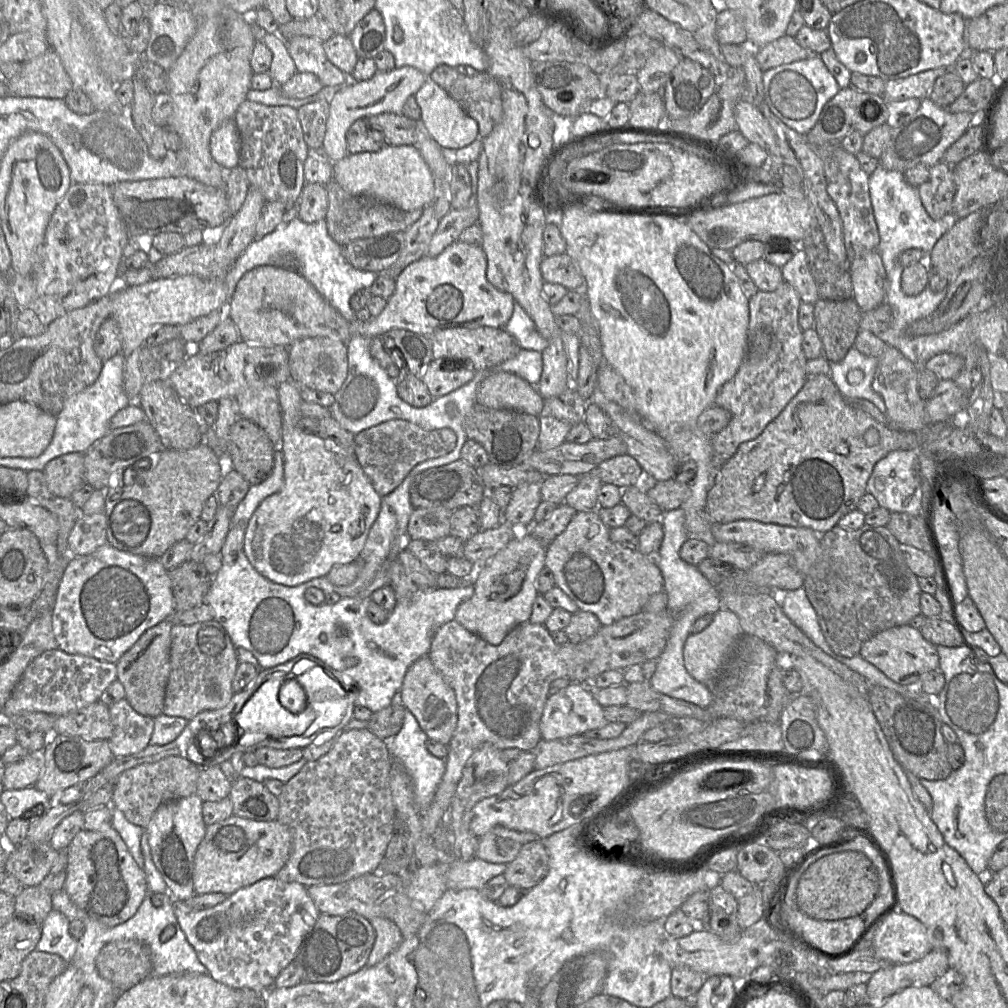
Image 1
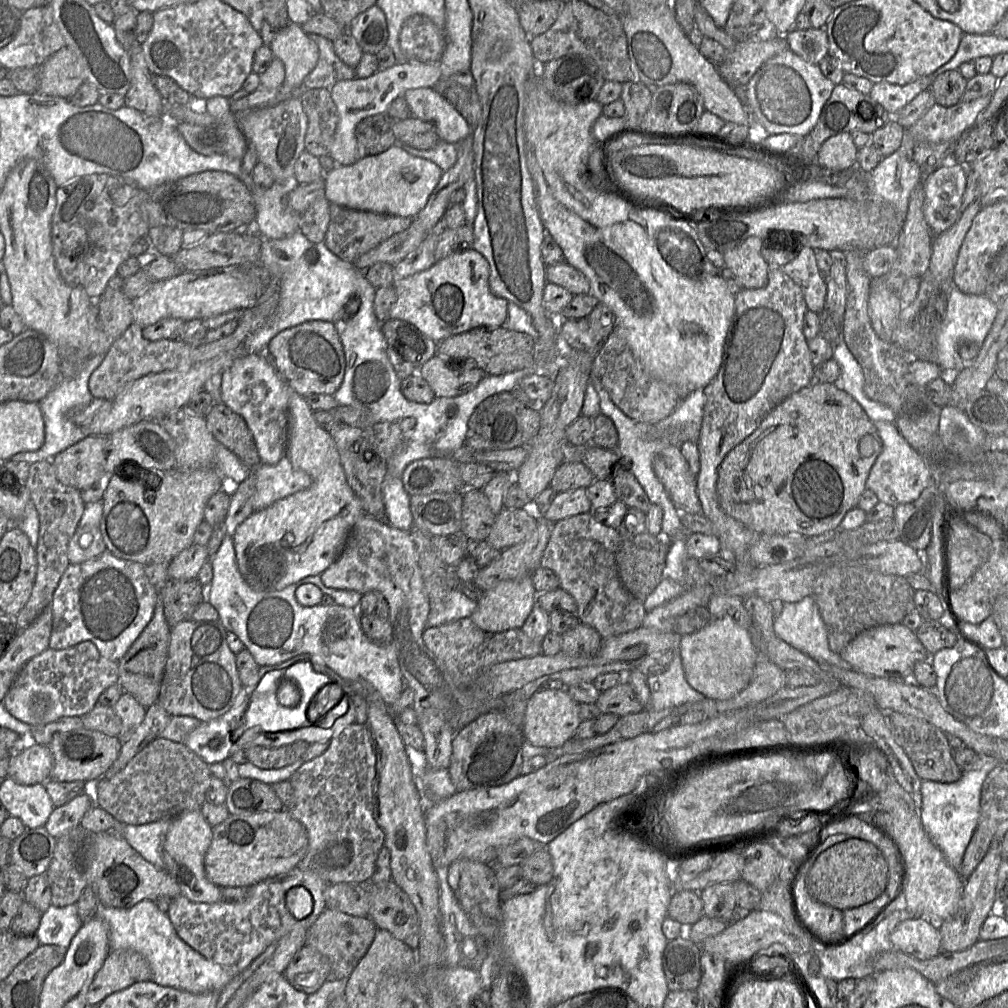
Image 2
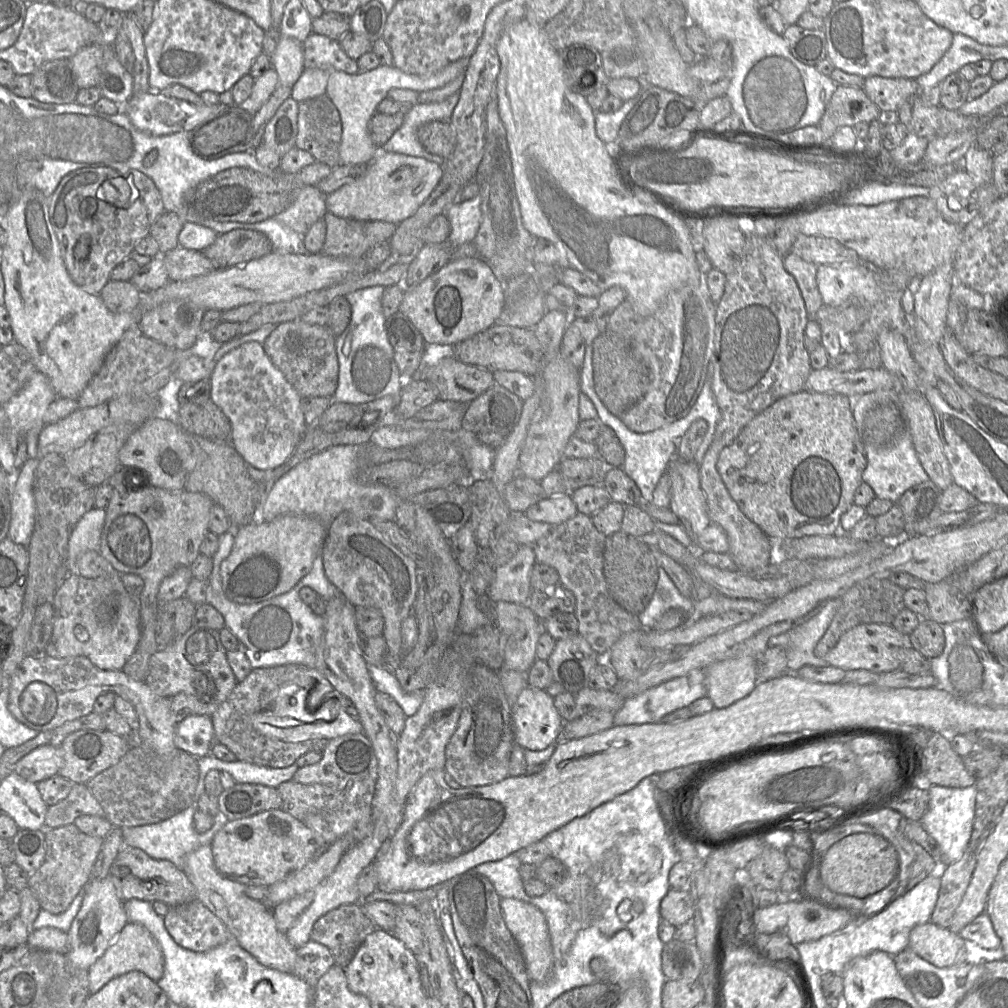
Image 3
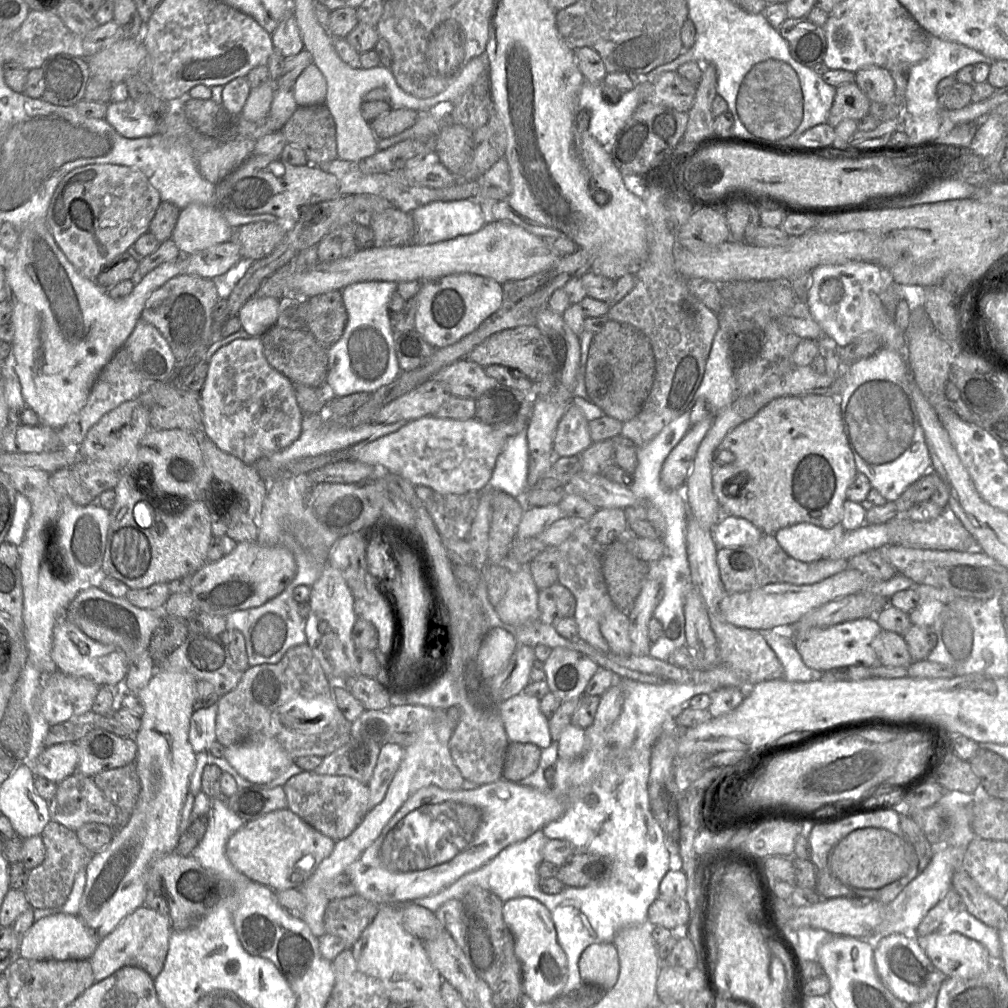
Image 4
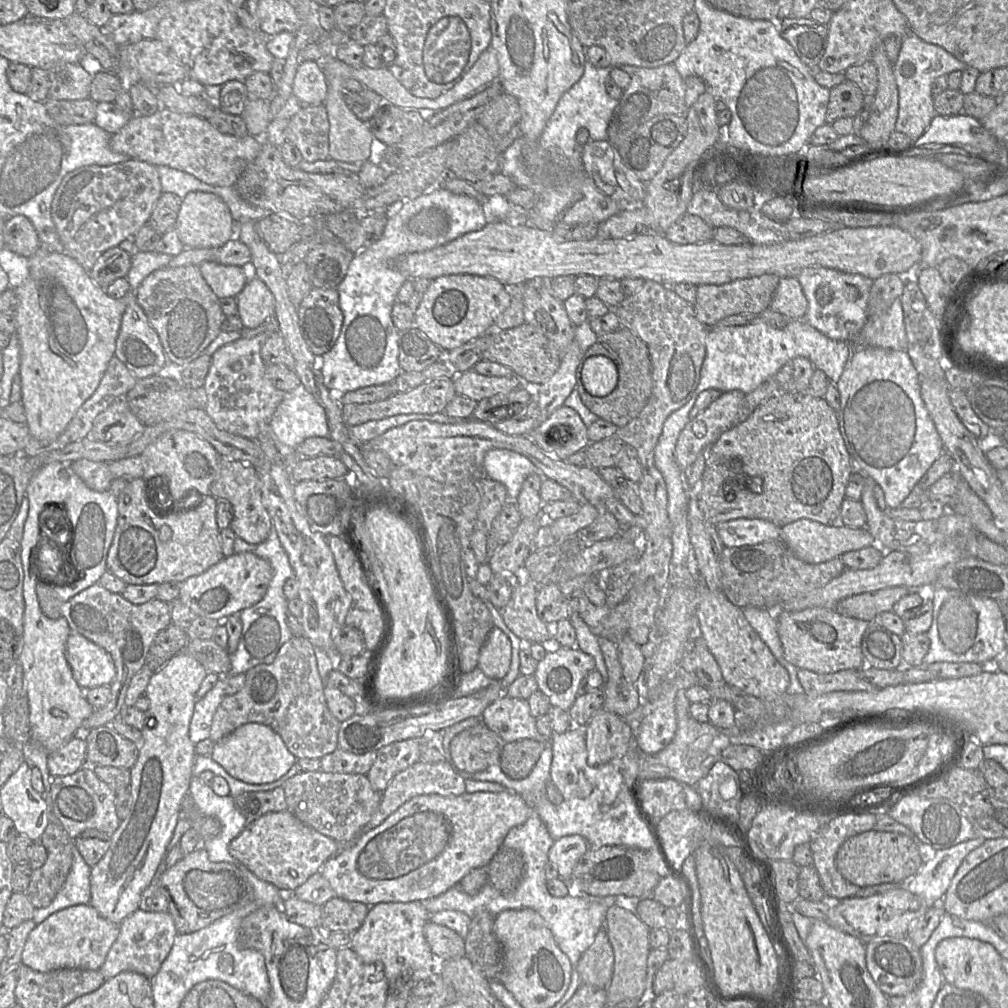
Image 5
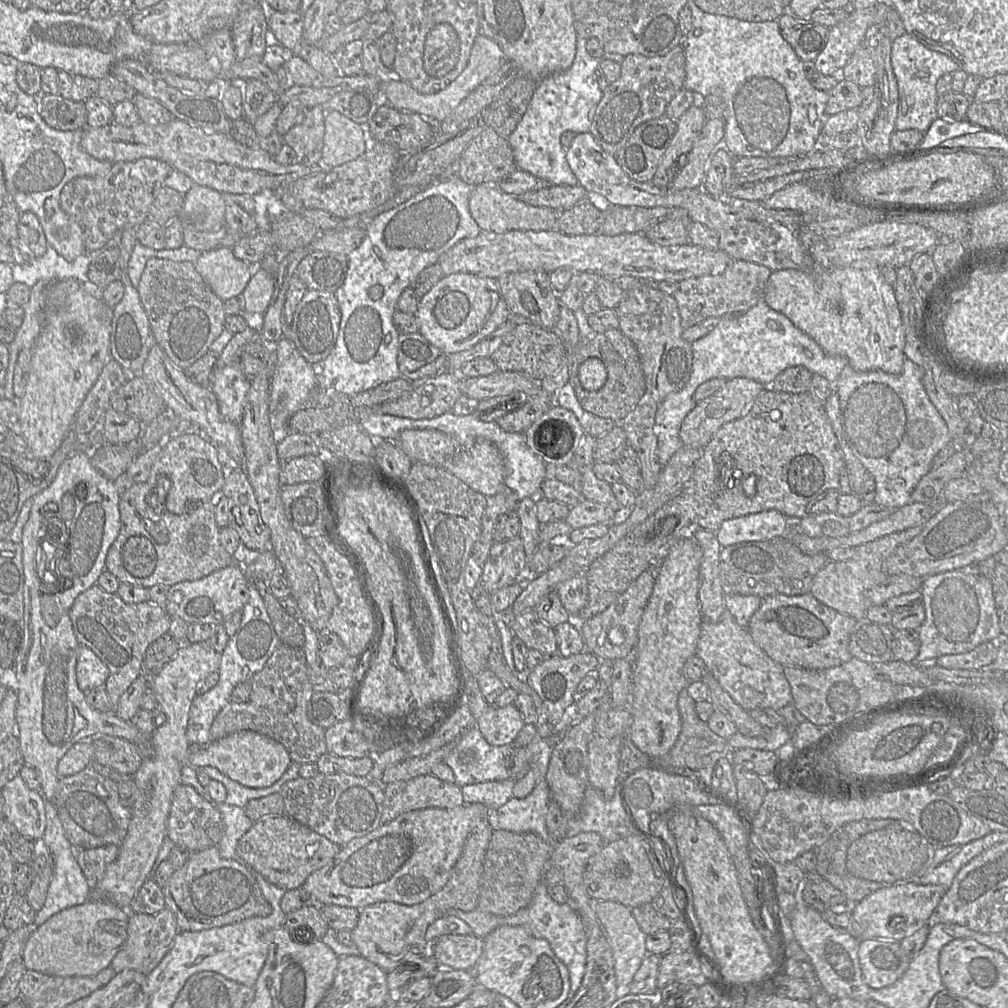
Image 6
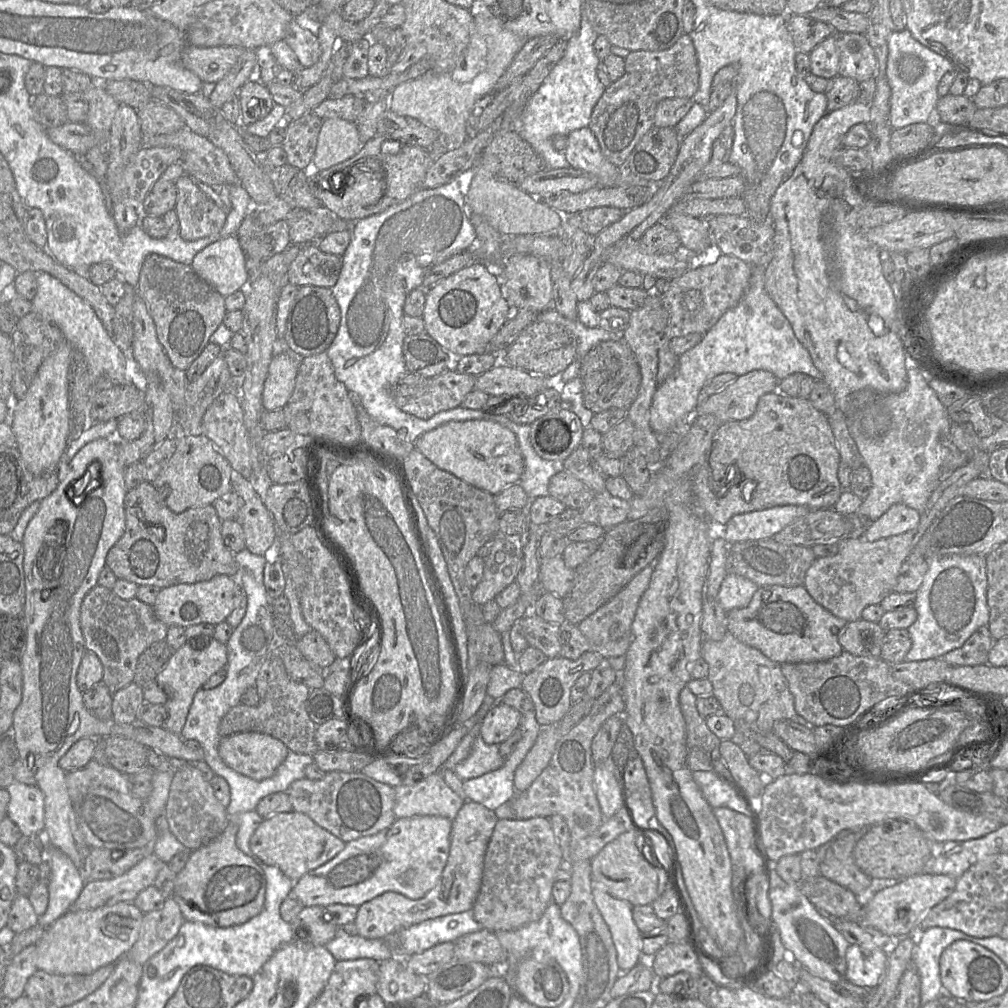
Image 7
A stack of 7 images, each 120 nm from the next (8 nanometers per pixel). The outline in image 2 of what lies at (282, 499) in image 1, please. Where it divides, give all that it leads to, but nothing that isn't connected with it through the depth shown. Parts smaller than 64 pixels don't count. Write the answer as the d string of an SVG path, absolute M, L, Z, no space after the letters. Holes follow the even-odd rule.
M292 390L288 400L286 456L294 468L310 475L311 485L277 500L263 510L254 511L233 534L238 570L246 584L259 592L282 590L305 577L321 575L337 559L351 528L364 513L360 500L346 480L331 434L317 424L305 397Z

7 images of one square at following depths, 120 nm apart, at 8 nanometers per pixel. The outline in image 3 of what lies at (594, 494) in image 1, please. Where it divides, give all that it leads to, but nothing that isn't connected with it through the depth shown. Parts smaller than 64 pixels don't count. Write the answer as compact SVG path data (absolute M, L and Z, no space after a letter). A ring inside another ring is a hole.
M570 493L544 498L531 506L525 515L535 522L548 523L552 526L561 524L578 513Z

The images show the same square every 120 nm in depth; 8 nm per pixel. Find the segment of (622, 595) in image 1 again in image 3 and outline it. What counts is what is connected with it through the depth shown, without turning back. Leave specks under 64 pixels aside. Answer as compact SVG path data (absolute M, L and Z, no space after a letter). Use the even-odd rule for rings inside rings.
M577 513L571 519L554 525L551 531L533 546L536 563L554 568L559 574L560 584L575 596L578 634L585 638L601 657L606 657L611 647L623 635L642 628L639 617L617 604L608 591L603 569L606 538L595 528L591 516Z

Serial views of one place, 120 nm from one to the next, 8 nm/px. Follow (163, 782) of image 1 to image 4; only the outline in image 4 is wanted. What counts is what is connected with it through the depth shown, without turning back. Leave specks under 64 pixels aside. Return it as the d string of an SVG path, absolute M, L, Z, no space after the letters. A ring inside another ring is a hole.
M135 762L102 771L92 778L106 798L118 809L132 812L141 790Z

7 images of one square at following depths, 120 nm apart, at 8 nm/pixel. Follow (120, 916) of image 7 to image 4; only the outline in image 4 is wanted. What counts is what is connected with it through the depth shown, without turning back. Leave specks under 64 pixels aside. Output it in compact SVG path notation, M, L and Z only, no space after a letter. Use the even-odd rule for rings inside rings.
M59 913L35 921L20 941L19 954L25 959L89 960L101 939L79 915Z

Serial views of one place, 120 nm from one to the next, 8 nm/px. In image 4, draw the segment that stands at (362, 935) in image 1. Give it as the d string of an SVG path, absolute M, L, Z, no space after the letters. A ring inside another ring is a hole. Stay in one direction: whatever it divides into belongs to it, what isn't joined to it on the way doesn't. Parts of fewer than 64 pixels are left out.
M358 895L332 900L323 916L325 933L341 938L346 948L351 949L380 907Z

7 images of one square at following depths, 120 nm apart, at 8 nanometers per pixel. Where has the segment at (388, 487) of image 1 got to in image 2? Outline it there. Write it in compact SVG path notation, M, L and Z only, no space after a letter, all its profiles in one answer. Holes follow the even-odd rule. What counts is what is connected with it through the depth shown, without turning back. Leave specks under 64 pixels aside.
M412 417L371 424L366 428L339 423L329 432L335 442L349 486L360 500L363 511L374 519L386 521L382 484L388 472L388 462L403 448L406 441L405 434L413 431L415 424L416 419Z

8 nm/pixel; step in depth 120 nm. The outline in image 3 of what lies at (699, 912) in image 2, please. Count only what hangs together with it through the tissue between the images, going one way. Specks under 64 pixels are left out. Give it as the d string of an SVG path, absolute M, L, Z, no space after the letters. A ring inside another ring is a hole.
M671 889L660 903L660 915L662 920L675 927L692 922L694 917L693 898L688 890Z

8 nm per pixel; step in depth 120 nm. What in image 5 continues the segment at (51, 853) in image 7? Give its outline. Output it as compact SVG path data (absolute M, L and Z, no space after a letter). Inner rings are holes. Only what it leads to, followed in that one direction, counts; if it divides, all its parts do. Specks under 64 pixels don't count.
M73 843L72 866L66 881L52 902L43 908L35 908L33 920L41 923L47 917L62 909L89 904L91 901L90 872L91 867L85 862L75 843Z

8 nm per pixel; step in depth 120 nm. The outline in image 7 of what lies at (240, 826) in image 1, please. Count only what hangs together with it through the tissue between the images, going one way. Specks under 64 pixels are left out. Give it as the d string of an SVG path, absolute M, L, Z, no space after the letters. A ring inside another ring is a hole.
M300 812L277 813L262 820L250 838L250 848L265 864L278 867L297 881L324 865L345 848L346 843Z

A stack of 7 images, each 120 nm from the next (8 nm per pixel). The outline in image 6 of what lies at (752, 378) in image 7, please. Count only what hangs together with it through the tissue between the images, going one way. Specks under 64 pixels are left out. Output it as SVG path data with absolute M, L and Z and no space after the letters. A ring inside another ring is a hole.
M744 377L727 380L720 390L696 403L687 414L680 429L682 445L704 449L722 425L746 415L751 404L765 389L766 386L761 383Z

